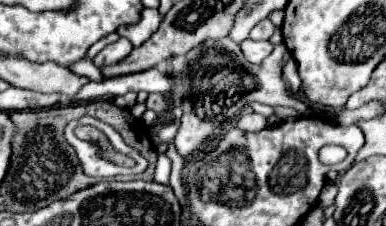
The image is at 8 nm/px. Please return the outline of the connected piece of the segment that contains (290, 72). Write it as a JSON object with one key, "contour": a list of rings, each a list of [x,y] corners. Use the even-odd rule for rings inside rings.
{"contour":[[[289,58],[287,64],[283,66],[283,76],[285,76],[285,80],[291,86],[291,92],[297,96],[299,86],[301,86],[301,80],[299,80],[299,72],[297,72],[297,62],[293,58]]]}

